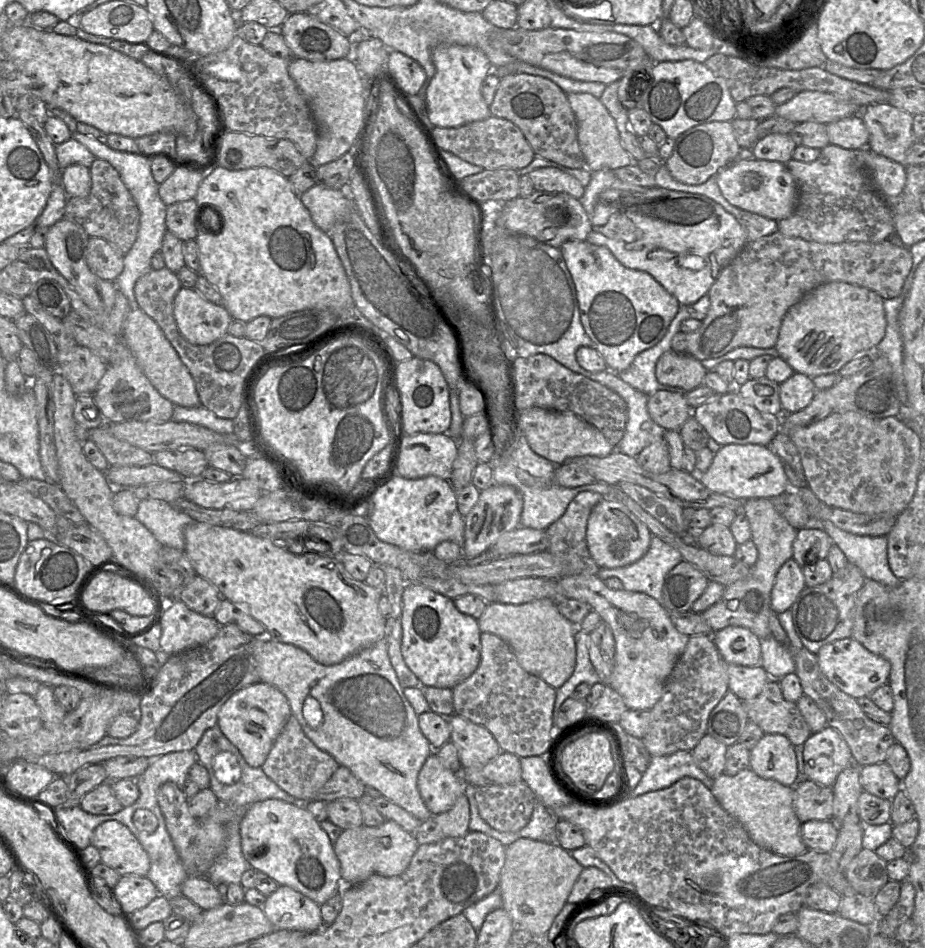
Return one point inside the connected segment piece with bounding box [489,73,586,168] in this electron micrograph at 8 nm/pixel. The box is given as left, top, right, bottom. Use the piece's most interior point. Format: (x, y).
(540, 108)

